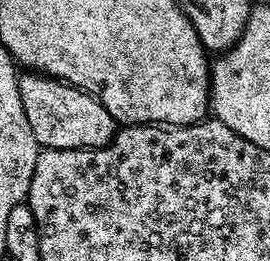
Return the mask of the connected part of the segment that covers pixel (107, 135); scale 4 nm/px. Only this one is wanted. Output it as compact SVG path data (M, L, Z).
M31 70L21 71L19 78L22 110L26 110L26 122L30 122L30 130L34 130L41 149L101 148L115 138L118 121L92 93Z

